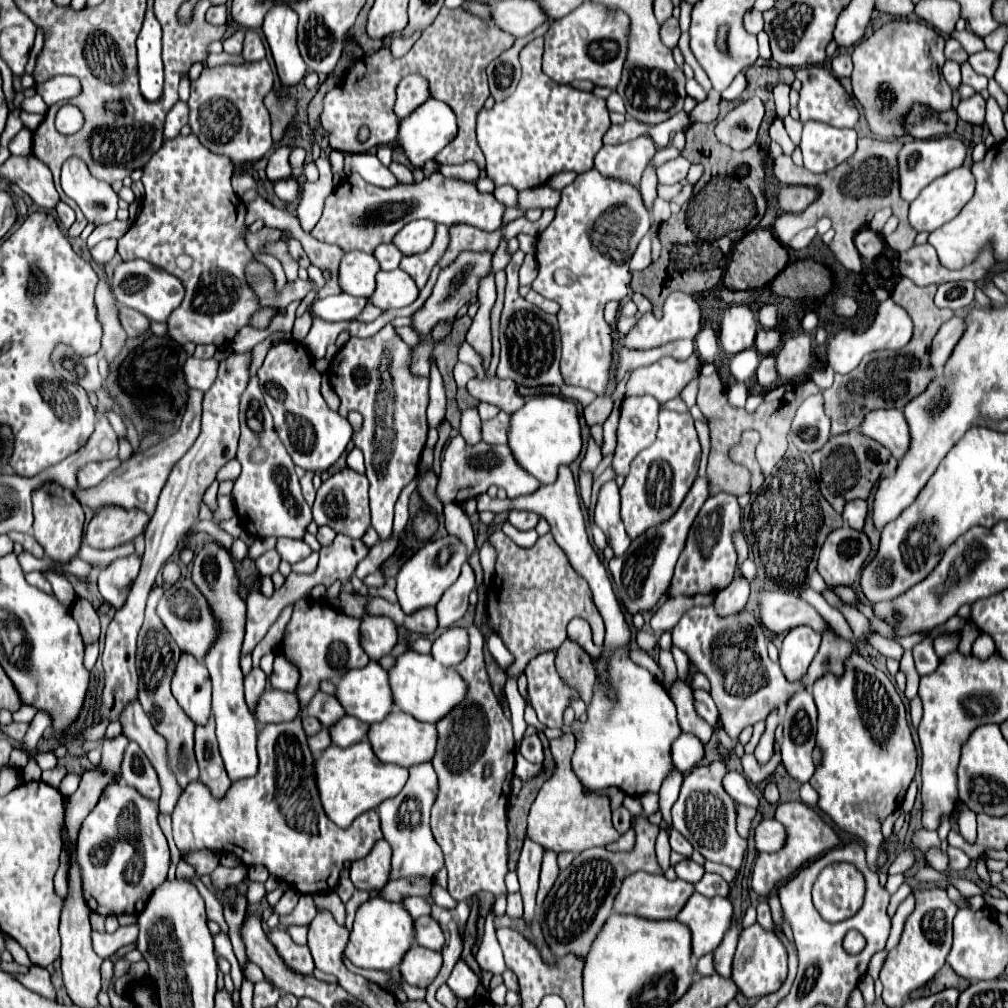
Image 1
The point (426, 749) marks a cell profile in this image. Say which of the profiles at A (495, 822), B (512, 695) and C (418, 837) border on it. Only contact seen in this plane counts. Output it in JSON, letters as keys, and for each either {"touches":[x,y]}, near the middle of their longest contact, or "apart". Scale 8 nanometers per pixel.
{"A":{"touches":[435,743]},"B":"apart","C":{"touches":[418,763]}}

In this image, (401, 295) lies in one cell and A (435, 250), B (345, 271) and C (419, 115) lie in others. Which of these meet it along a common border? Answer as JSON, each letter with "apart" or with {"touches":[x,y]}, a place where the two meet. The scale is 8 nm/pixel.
{"A":{"touches":[409,276]},"B":{"touches":[374,283]},"C":"apart"}

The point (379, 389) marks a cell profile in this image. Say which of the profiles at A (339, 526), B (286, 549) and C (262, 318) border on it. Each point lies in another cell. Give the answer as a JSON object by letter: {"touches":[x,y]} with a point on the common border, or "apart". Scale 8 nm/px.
{"A":{"touches":[368,498]},"B":"apart","C":"apart"}

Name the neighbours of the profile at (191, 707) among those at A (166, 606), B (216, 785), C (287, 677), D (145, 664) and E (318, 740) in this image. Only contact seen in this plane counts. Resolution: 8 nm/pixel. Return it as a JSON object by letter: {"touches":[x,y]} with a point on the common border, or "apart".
{"A":{"touches":[191,654]},"B":{"touches":[204,725]},"C":"apart","D":{"touches":[175,697]},"E":"apart"}

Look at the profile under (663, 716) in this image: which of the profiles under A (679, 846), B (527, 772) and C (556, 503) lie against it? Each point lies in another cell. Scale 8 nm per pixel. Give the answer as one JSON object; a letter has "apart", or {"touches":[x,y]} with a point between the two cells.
{"A":"apart","B":"apart","C":{"touches":[611,651]}}

